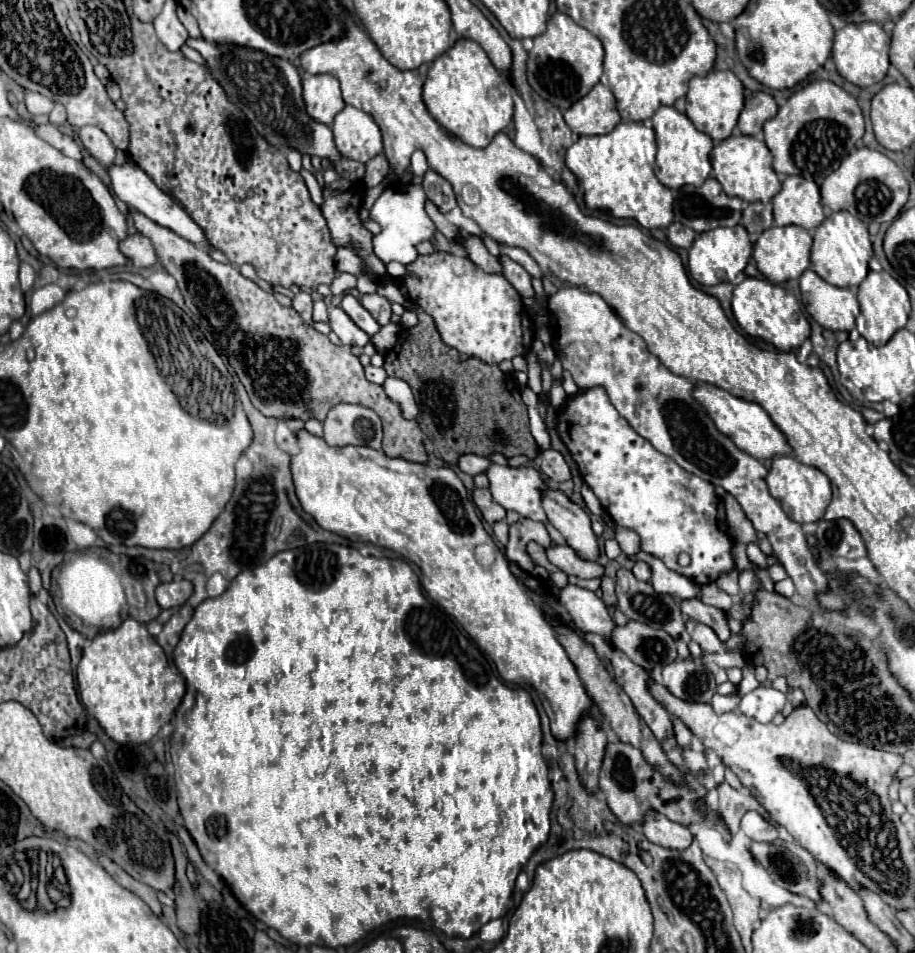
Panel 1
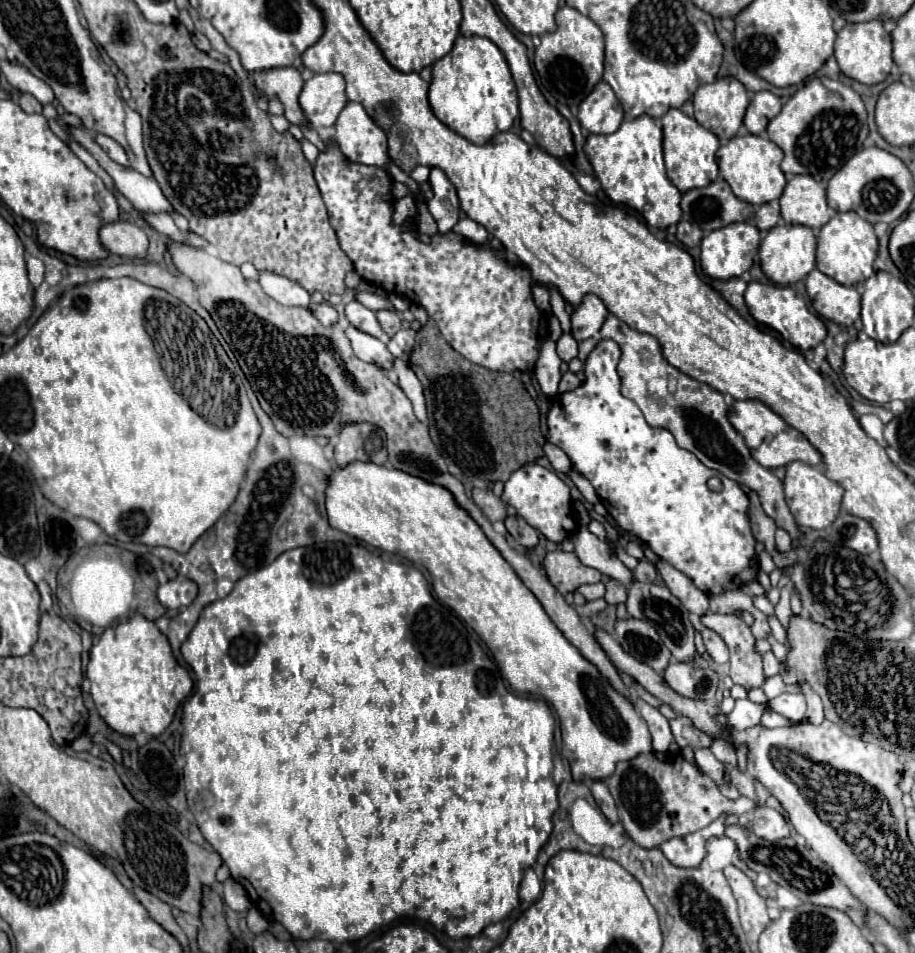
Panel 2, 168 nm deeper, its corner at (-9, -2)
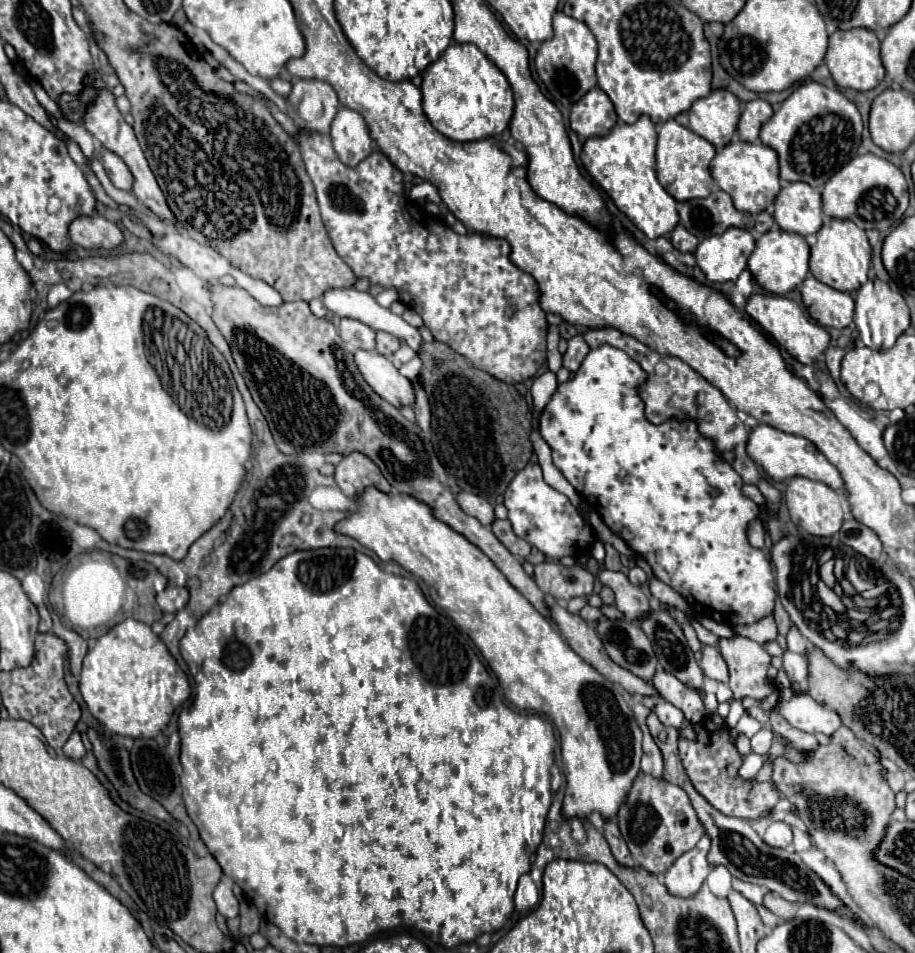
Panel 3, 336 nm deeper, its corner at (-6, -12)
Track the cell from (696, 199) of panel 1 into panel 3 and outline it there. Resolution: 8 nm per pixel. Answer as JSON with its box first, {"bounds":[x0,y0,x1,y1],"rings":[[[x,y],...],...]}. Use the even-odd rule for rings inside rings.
{"bounds":[678,189,754,241],"rings":[[[716,189],[704,199],[690,199],[684,203],[678,203],[678,215],[680,223],[698,237],[698,241],[704,241],[706,237],[720,235],[730,227],[740,229],[752,229],[754,217],[750,213],[738,211],[732,205],[732,199],[728,193]]]}

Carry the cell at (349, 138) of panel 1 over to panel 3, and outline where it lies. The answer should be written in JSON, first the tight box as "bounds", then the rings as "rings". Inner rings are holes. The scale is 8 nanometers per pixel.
{"bounds":[330,107,374,167],"rings":[[[340,107],[338,115],[334,117],[330,137],[340,161],[350,167],[356,167],[374,151],[374,141],[362,115],[346,107]]]}

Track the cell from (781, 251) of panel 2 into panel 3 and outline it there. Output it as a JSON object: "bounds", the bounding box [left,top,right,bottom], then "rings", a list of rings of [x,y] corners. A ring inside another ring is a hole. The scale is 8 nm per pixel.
{"bounds":[748,227,810,295],"rings":[[[774,227],[772,231],[764,233],[756,241],[756,249],[748,259],[748,269],[752,271],[758,285],[764,287],[768,293],[786,295],[788,291],[802,285],[802,281],[806,279],[808,255],[810,255],[810,247],[802,235],[788,233],[788,231],[782,231],[780,227]]]}

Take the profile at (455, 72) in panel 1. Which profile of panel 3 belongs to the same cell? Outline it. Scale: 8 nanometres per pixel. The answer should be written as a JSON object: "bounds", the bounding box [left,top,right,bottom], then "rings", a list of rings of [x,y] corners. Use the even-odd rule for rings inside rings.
{"bounds":[422,43,514,143],"rings":[[[452,43],[438,61],[428,65],[422,73],[422,107],[436,131],[446,135],[452,141],[472,143],[482,141],[488,137],[498,137],[508,125],[514,115],[514,97],[512,87],[504,73],[472,43]]]}

